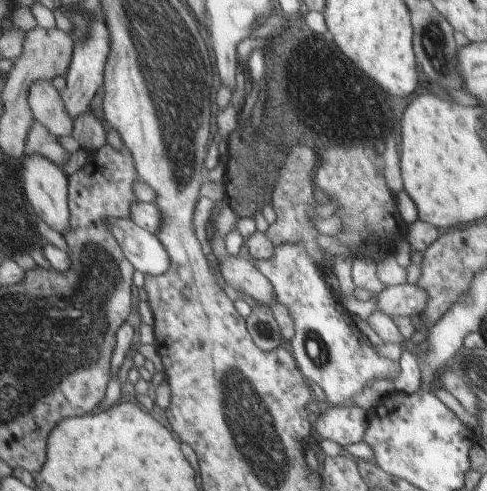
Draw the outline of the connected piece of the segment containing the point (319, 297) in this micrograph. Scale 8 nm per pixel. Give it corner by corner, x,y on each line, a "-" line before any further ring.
303,243
273,245
273,255
269,259
253,259
251,263
273,289
273,302
289,311
294,327
291,353
294,353
303,377
323,391
325,401
337,406
352,406
353,395
360,393
373,379
397,376
397,361
381,357
373,344
361,339
345,308
339,305
331,291
327,291
324,279
317,275

